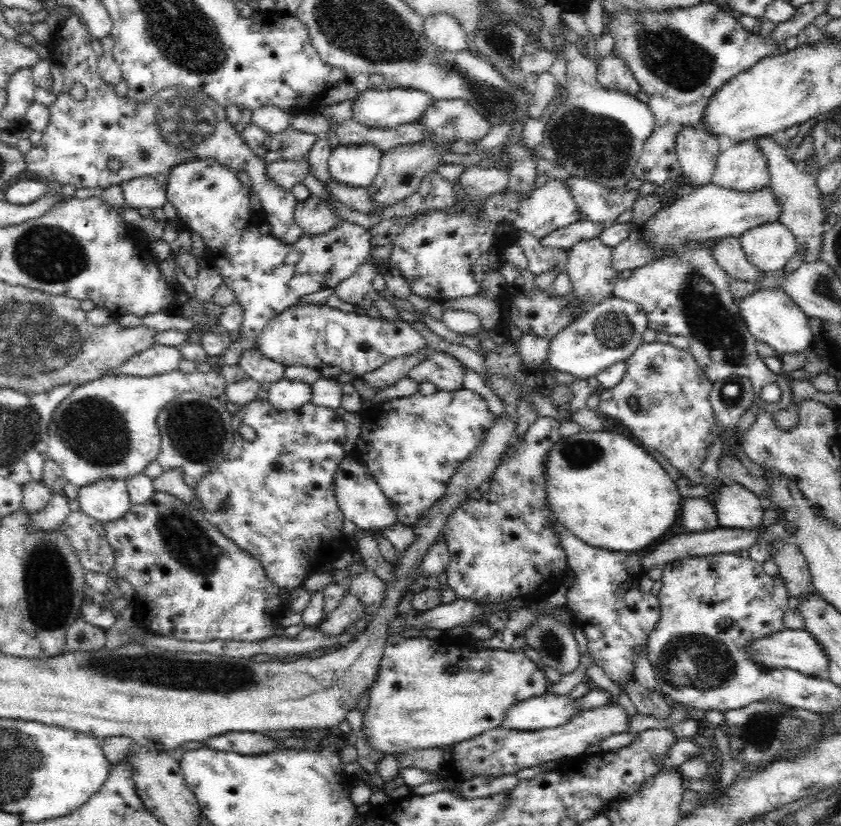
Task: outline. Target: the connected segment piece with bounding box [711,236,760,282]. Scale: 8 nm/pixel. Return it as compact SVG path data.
M736 236L719 238L711 249L711 256L732 279L754 282L760 276L760 270L747 260Z

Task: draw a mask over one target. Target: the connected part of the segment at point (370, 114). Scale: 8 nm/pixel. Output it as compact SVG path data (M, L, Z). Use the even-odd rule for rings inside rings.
M391 85L385 91L370 88L360 92L357 100L353 102L352 120L366 128L390 130L390 128L418 121L421 115L434 103L432 100L433 98L428 93L395 85Z

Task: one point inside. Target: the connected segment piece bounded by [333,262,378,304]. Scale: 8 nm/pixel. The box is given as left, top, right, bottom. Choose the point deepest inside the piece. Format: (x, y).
(352, 290)

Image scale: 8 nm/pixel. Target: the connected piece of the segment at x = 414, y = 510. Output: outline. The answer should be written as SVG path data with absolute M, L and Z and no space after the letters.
M464 387L455 391L436 391L430 396L414 393L407 397L398 397L392 399L392 402L384 401L384 408L386 416L382 430L376 428L376 432L368 432L368 428L364 426L362 438L364 434L372 434L374 438L370 442L356 442L355 454L358 454L362 465L368 462L368 472L374 476L380 491L395 509L398 523L412 527L423 518L432 505L442 499L448 482L455 476L456 470L468 460L468 456L479 447L481 440L493 425L494 417L483 396Z

